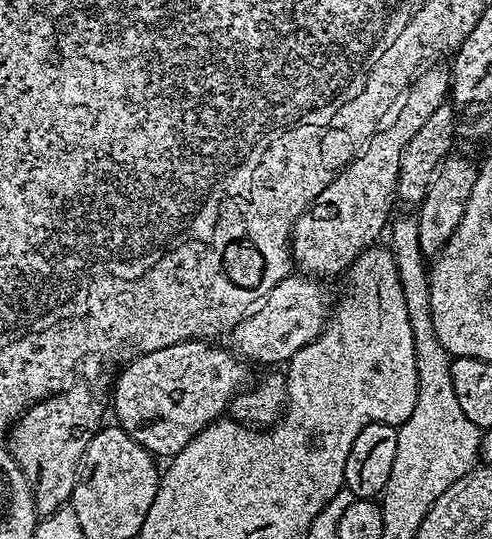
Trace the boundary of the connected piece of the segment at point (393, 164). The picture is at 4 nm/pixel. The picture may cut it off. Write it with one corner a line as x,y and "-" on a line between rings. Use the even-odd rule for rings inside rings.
424,68
416,76
390,120
376,129
357,156
343,167
329,187
321,191
321,195
317,195
311,207
296,219
291,229
291,259
302,276
328,279
334,273
342,274
364,250
378,242
375,240
382,233
384,236
393,217
391,204
397,201
401,155
409,139
417,135
418,129
429,120
429,115
433,115
433,111
437,111
437,107
445,104
449,97
450,68
431,68

